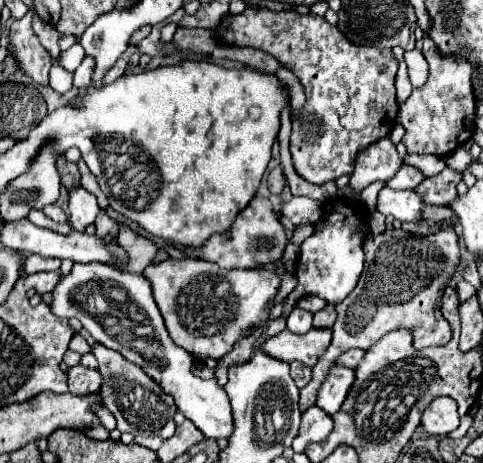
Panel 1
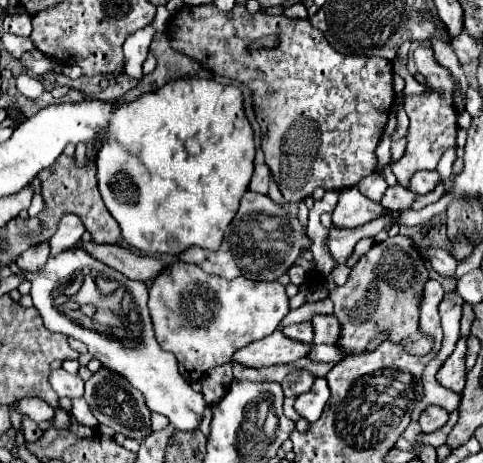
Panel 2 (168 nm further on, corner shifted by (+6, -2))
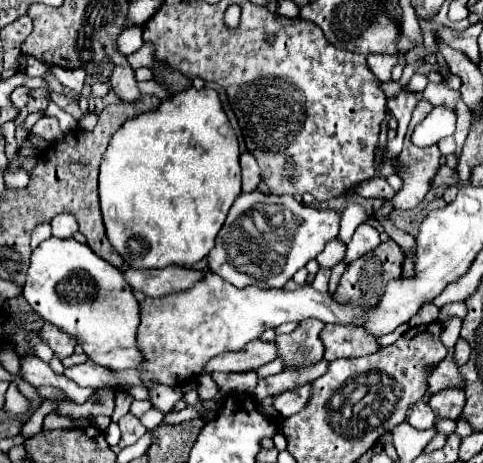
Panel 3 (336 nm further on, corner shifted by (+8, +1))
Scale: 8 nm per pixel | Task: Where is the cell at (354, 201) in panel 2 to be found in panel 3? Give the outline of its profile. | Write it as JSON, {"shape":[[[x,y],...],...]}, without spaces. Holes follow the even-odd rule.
{"shape":[[[260,190],[240,194],[218,234],[218,244],[208,254],[212,272],[236,288],[284,288],[296,270],[316,258],[326,242],[340,230],[340,214],[300,204],[290,194],[264,194]]]}

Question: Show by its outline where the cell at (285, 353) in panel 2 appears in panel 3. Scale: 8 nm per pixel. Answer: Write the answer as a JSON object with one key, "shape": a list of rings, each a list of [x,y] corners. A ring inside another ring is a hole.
{"shape":[[[252,340],[238,352],[224,352],[212,358],[202,370],[206,372],[248,372],[264,366],[266,362],[272,362],[276,358],[276,346],[274,342],[262,342]]]}

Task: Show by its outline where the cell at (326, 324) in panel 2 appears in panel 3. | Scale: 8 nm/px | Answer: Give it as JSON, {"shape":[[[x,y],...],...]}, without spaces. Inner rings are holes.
{"shape":[[[326,326],[320,336],[326,348],[324,360],[340,360],[340,358],[360,358],[380,350],[376,338],[368,338],[364,330],[352,330],[348,326]]]}

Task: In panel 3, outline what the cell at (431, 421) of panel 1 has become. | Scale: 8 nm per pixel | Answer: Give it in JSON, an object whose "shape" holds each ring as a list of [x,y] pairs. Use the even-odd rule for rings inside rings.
{"shape":[[[418,400],[408,414],[408,424],[418,430],[428,430],[434,426],[434,422],[436,422],[436,416],[432,414],[432,408],[428,406],[428,402]]]}

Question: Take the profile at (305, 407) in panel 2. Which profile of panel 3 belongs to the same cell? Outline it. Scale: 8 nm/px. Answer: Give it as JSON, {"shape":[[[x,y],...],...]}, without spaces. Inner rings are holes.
{"shape":[[[296,386],[294,390],[286,390],[282,394],[272,396],[272,404],[278,410],[280,416],[288,418],[292,414],[296,414],[296,410],[304,408],[304,402],[308,402],[308,394],[310,394],[310,386]]]}

